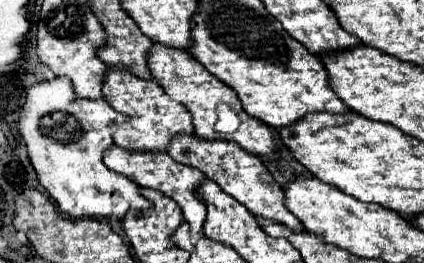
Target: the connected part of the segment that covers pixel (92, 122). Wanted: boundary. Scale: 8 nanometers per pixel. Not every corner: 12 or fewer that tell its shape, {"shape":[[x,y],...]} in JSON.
{"shape":[[67,77],[29,87],[17,119],[61,215],[153,207],[103,163],[103,99]]}

